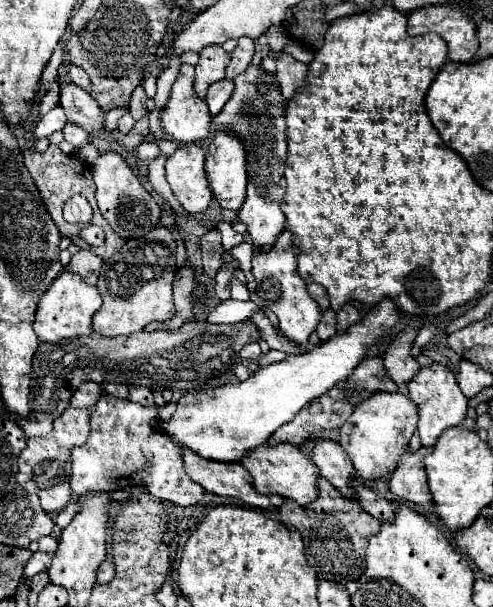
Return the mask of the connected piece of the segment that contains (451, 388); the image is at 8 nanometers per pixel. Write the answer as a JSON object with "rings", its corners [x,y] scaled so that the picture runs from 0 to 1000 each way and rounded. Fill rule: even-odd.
{"rings":[[[880,600],[876,606],[852,606],[848,616],[828,633],[828,652],[848,669],[848,715],[856,735],[880,735],[888,718],[913,705],[933,702],[945,689],[949,656],[933,646],[921,616],[901,600]]]}

